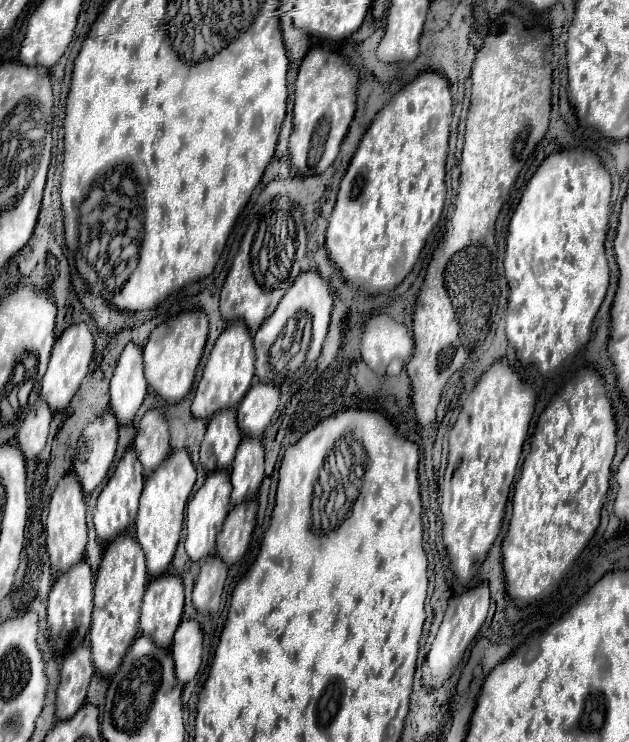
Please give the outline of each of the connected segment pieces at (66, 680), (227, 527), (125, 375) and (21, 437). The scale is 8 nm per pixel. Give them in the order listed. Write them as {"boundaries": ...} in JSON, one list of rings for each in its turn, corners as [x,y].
{"boundaries":[[[[84,642],[80,648],[72,650],[62,664],[62,680],[56,696],[56,716],[58,720],[72,718],[86,700],[86,690],[94,674],[94,664],[90,658],[90,644]]],[[[236,504],[224,522],[224,528],[218,536],[218,556],[228,564],[236,564],[248,550],[250,536],[256,522],[256,504]]],[[[128,342],[122,350],[114,376],[110,380],[110,410],[120,424],[130,424],[146,396],[146,378],[142,366],[142,350]]],[[[38,398],[36,404],[32,406],[32,412],[28,412],[24,424],[20,424],[16,434],[18,448],[26,458],[36,458],[44,450],[50,420],[52,420],[50,406],[42,398]]]]}

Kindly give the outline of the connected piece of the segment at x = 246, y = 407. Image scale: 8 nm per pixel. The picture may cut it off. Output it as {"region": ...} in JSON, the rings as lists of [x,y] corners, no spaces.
{"region":[[[252,384],[238,406],[240,430],[248,436],[262,436],[278,408],[280,390],[272,384]]]}

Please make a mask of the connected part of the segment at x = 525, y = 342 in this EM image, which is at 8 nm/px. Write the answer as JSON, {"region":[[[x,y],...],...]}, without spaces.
{"region":[[[584,148],[550,154],[530,178],[508,224],[504,272],[510,286],[506,336],[522,364],[534,364],[540,374],[558,370],[590,338],[590,328],[608,290],[604,238],[610,214],[612,180],[600,158]]]}

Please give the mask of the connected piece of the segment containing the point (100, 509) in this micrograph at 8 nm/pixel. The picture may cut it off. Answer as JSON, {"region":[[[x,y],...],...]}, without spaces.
{"region":[[[130,446],[124,456],[120,458],[120,462],[116,464],[114,474],[110,476],[108,484],[104,486],[104,490],[98,496],[96,502],[96,510],[94,510],[94,526],[96,526],[96,534],[100,540],[110,542],[114,540],[120,532],[124,532],[128,528],[128,524],[134,522],[136,518],[136,510],[138,510],[138,500],[142,494],[142,484],[144,484],[144,476],[142,476],[142,464],[136,456],[134,446]]]}

